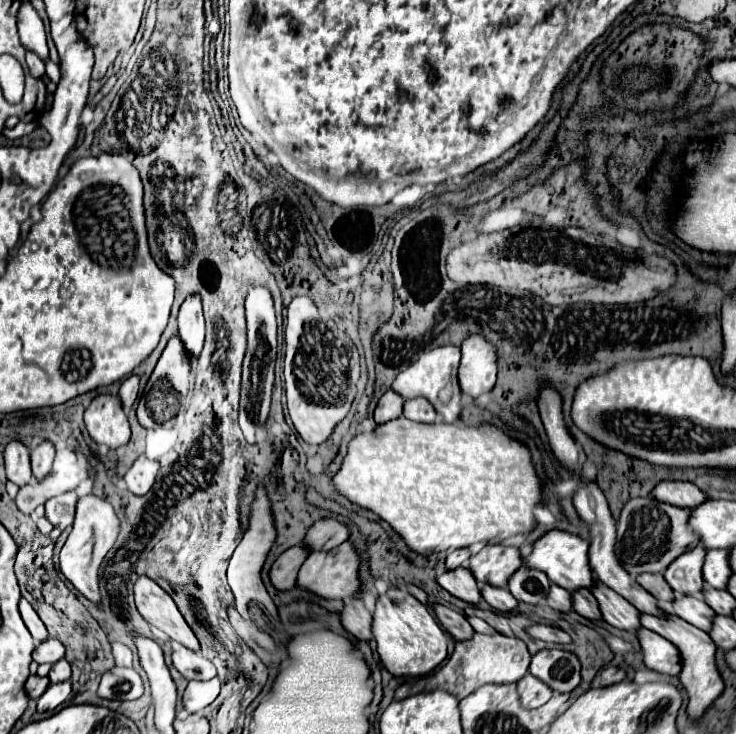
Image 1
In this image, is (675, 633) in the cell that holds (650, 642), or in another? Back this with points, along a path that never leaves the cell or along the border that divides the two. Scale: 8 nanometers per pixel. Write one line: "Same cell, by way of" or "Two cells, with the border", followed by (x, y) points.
Two cells, with the border (642, 627), (660, 634), (663, 638), (669, 640), (671, 644), (675, 645), (680, 654), (680, 674), (677, 676)

